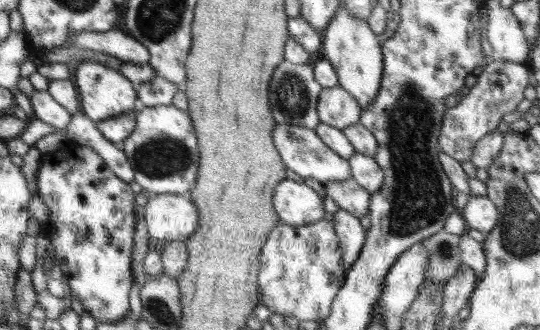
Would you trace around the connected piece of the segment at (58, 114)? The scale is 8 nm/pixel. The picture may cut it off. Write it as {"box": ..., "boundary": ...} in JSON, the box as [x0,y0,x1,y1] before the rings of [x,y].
{"box":[30,90,73,130],"boundary":[[[35,90],[30,96],[32,110],[36,119],[64,130],[73,114],[56,102],[47,90]]]}

